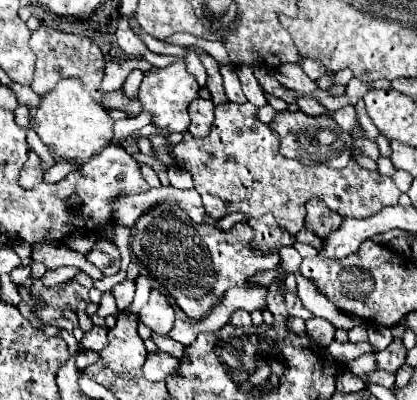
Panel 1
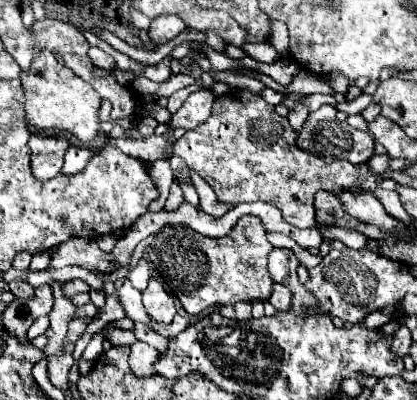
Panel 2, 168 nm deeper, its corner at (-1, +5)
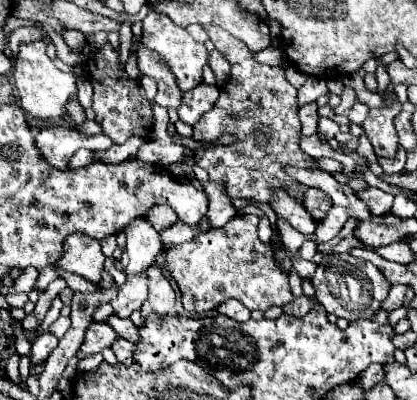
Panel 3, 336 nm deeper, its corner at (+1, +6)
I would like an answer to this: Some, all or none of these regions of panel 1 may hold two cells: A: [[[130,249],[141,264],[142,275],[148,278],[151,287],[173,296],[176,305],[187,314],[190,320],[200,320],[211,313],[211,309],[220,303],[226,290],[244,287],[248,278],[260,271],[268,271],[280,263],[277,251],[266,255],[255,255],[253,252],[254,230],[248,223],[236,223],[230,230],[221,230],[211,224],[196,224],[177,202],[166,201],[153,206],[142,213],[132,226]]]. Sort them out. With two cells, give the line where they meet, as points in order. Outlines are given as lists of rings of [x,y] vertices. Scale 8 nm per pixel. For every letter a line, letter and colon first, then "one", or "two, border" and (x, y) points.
A: one

